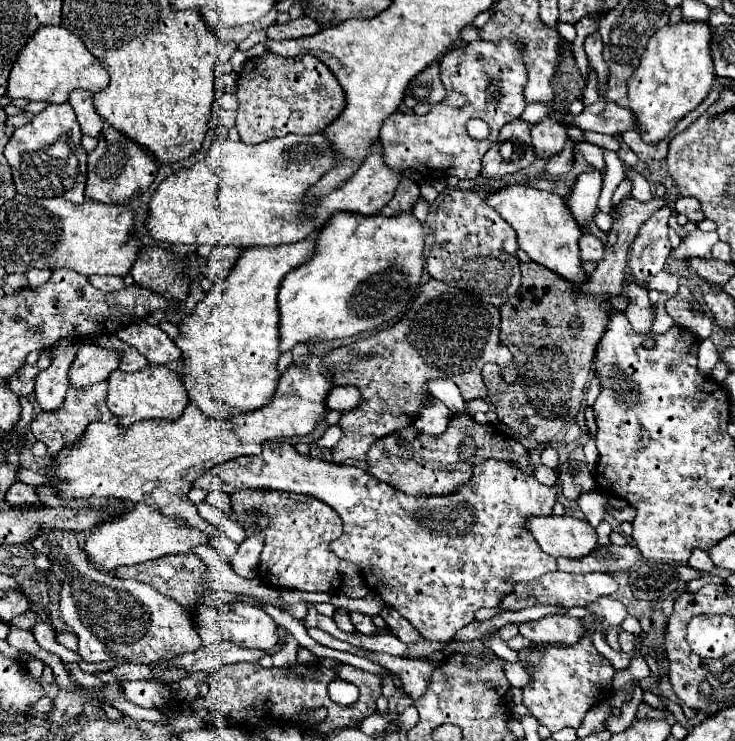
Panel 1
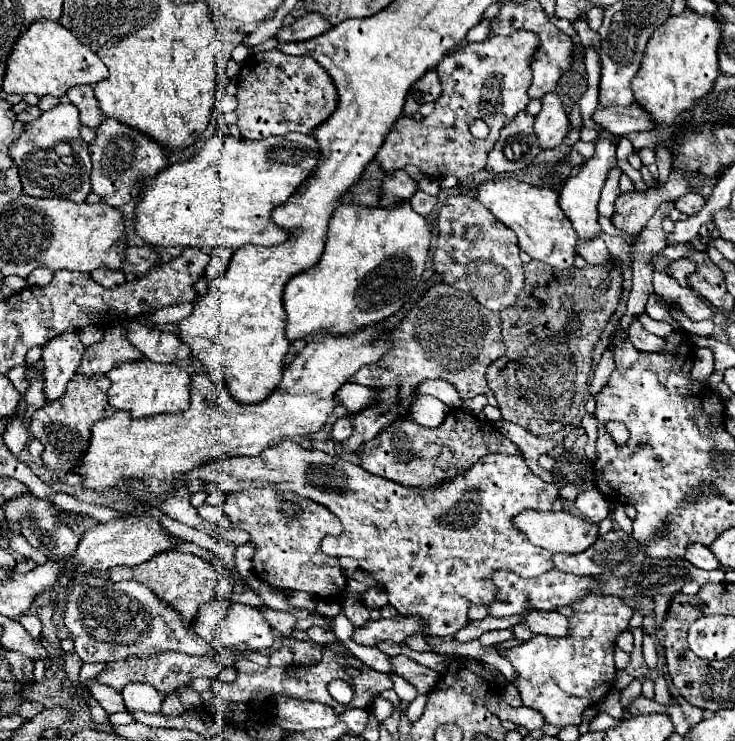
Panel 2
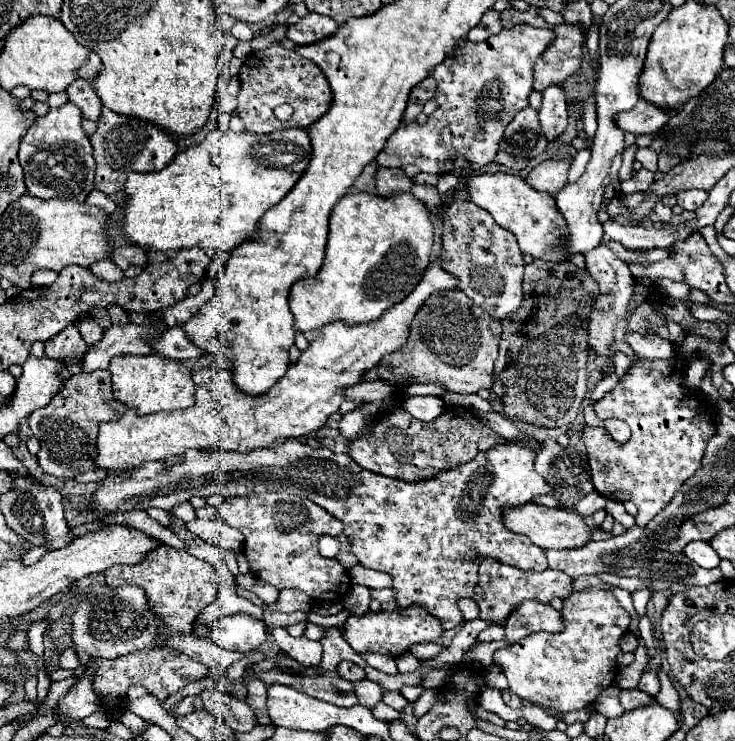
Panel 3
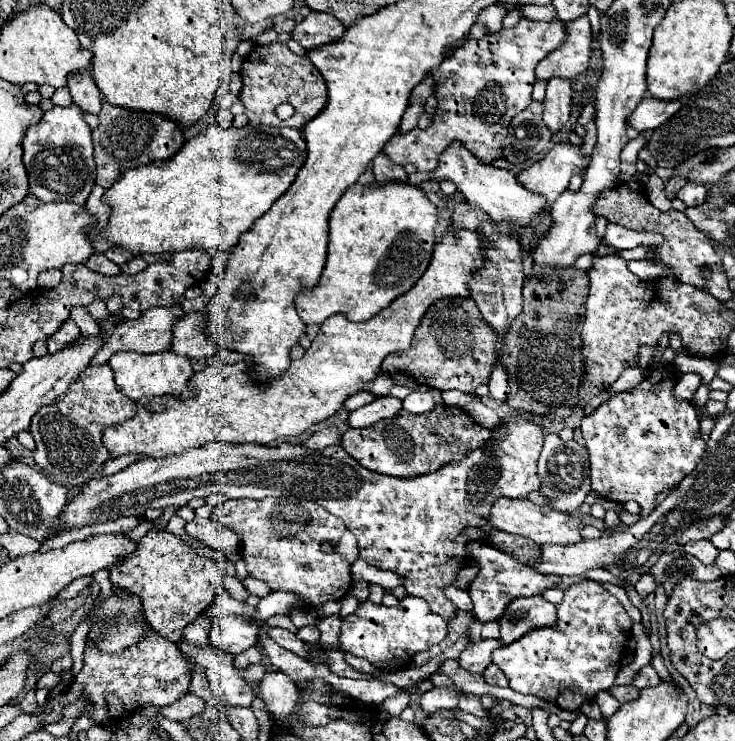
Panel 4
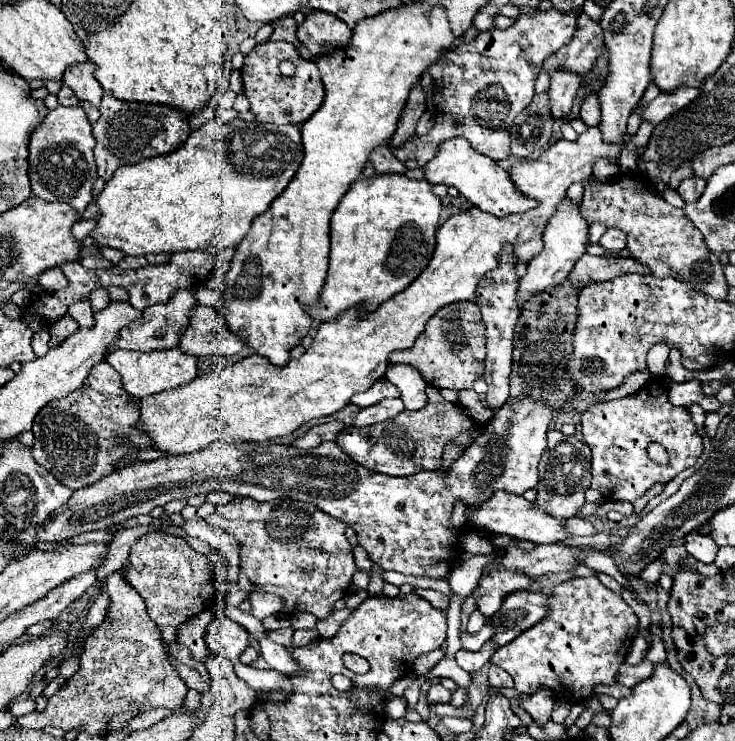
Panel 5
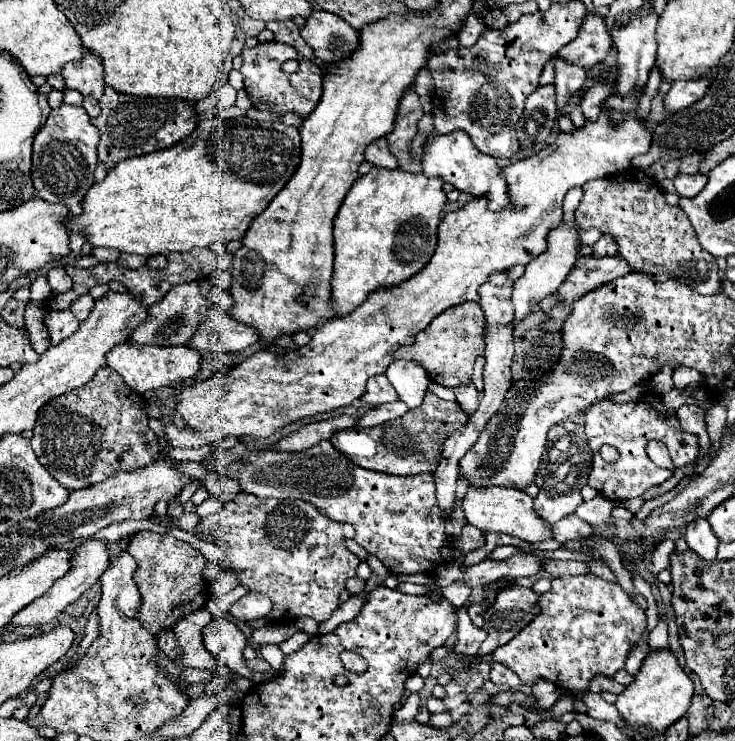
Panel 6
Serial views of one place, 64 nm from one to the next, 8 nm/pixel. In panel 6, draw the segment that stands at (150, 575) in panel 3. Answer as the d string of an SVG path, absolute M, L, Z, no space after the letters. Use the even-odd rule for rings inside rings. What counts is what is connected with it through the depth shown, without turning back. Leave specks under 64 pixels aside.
M138 532L128 552L136 560L134 582L142 594L142 608L140 608L140 622L152 634L160 634L162 630L170 630L182 616L200 610L206 606L210 598L210 584L204 580L202 570L208 564L200 550L180 542L168 534L155 532ZM144 536L144 540L142 540ZM154 540L154 542L152 542ZM152 542L152 544L150 544Z

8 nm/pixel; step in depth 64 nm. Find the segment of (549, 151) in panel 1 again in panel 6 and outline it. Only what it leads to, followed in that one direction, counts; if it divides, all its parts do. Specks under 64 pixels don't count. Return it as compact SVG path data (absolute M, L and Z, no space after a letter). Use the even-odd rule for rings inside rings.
M552 60L554 64L554 88L556 88L556 108L562 112L568 104L568 100L582 88L586 80L586 70L576 68L574 64L564 64L564 60Z

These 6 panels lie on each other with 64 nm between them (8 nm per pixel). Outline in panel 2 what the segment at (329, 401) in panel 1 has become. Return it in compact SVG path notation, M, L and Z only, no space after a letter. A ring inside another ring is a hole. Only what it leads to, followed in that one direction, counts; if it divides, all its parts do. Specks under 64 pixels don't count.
M342 384L338 388L338 392L334 394L334 400L338 404L342 404L348 412L360 412L362 408L366 408L370 402L372 402L372 396L376 392L372 392L370 388L364 388L364 386L358 386L358 384Z

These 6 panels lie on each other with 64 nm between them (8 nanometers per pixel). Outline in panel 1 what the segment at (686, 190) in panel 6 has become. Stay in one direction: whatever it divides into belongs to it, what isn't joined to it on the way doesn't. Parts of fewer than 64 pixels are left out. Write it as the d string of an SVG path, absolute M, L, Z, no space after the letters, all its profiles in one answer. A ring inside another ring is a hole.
M690 196L688 198L678 198L676 204L674 204L674 210L678 214L684 214L688 216L690 222L702 222L704 220L704 214L702 214L702 208L700 208L700 202L698 200L692 200Z

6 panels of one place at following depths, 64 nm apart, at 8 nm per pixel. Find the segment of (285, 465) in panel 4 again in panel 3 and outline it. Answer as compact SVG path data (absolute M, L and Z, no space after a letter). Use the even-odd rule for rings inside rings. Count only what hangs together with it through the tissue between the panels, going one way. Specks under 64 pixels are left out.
M526 436L524 442L524 446L508 442L506 446L480 452L468 464L422 482L400 482L372 474L346 454L310 448L298 440L286 440L256 452L188 450L184 464L172 468L146 464L144 468L136 468L136 472L128 472L128 476L104 480L94 494L90 510L98 518L98 512L146 510L150 506L170 510L192 496L208 498L222 494L228 498L270 490L302 494L342 520L350 552L364 568L392 576L398 608L418 604L438 618L444 630L452 630L464 622L458 600L476 598L474 588L480 582L478 566L482 560L492 558L534 572L548 568L544 548L534 546L524 534L510 532L502 522L506 508L516 508L534 502L542 494L552 494L548 482L534 470L536 454L532 446L536 440Z

